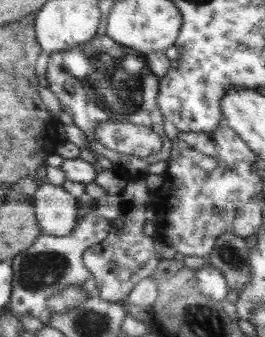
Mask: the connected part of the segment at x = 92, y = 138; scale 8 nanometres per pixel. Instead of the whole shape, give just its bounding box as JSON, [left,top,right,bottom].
[43,35,172,174]

